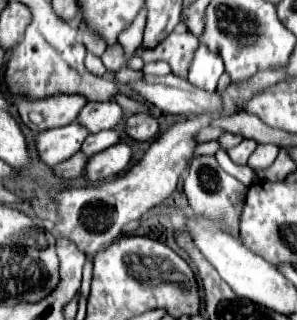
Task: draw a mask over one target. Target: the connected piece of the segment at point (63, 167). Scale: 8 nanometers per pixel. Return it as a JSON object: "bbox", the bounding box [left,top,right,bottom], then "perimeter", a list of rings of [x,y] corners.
{"bbox":[52,151,88,179],"perimeter":[[[78,151],[78,153],[72,155],[70,159],[58,163],[58,165],[52,169],[52,173],[54,173],[56,177],[60,177],[60,179],[76,179],[76,177],[82,175],[86,161],[88,161],[88,157]]]}

